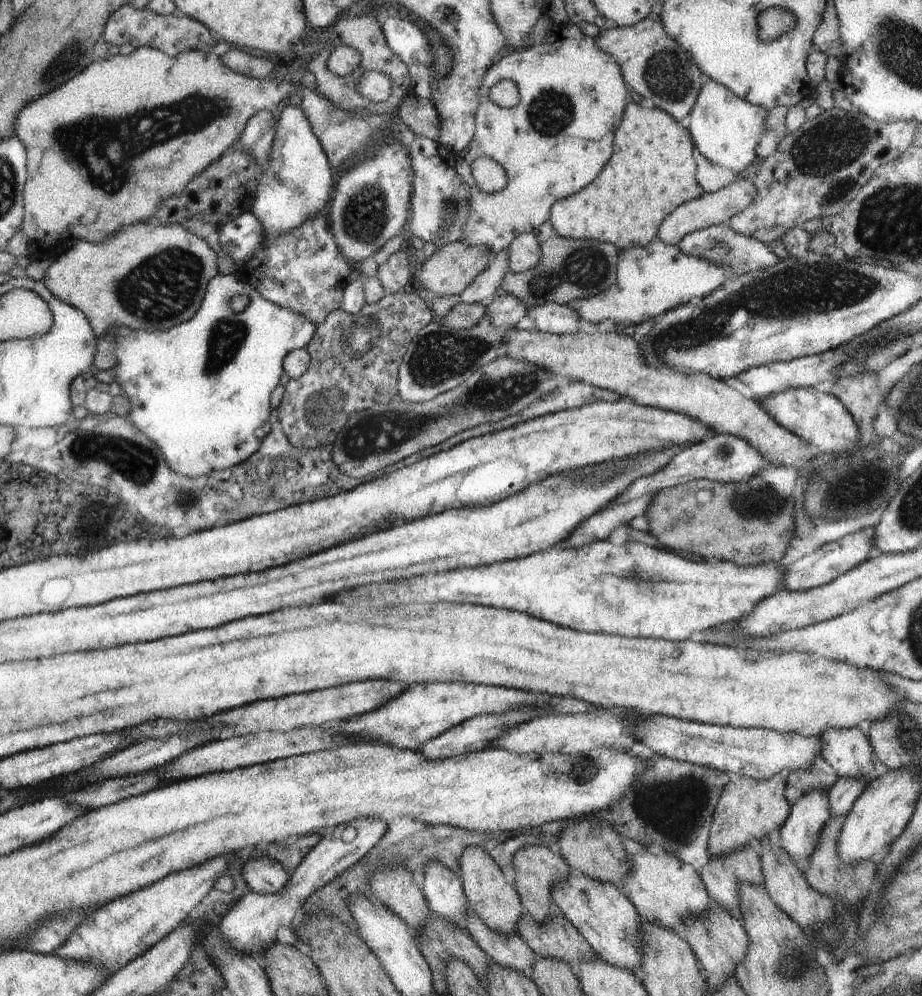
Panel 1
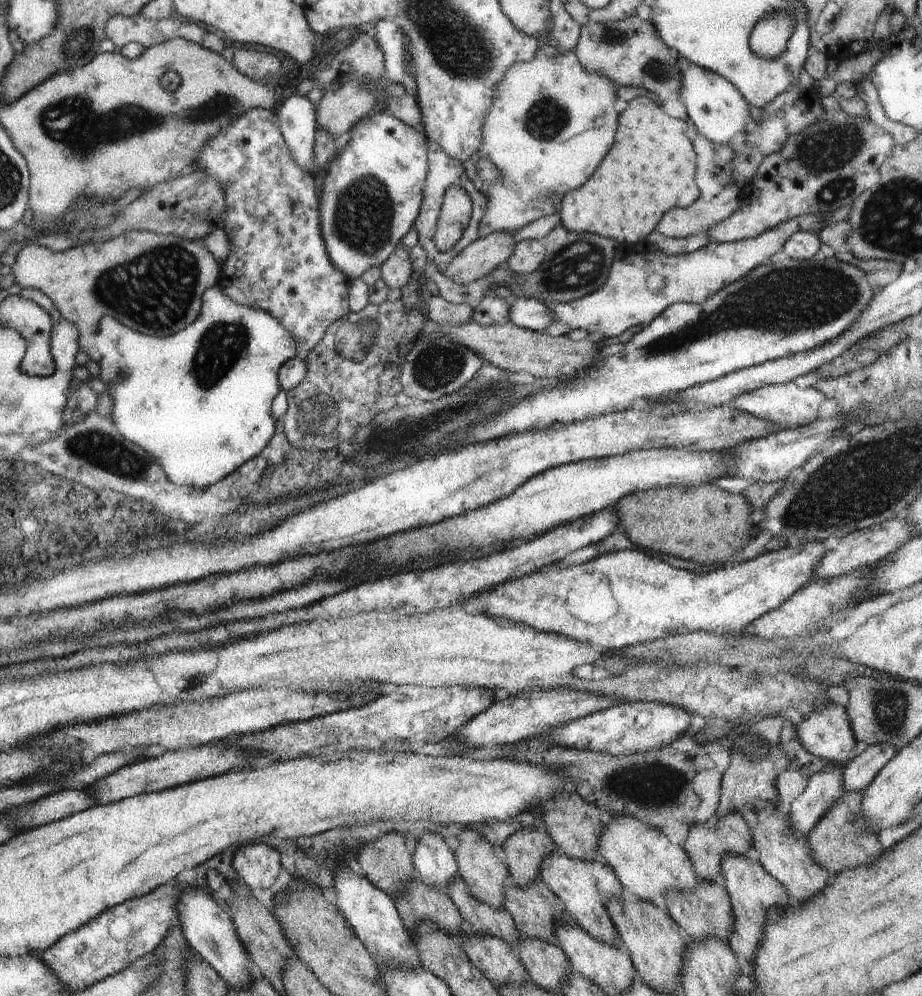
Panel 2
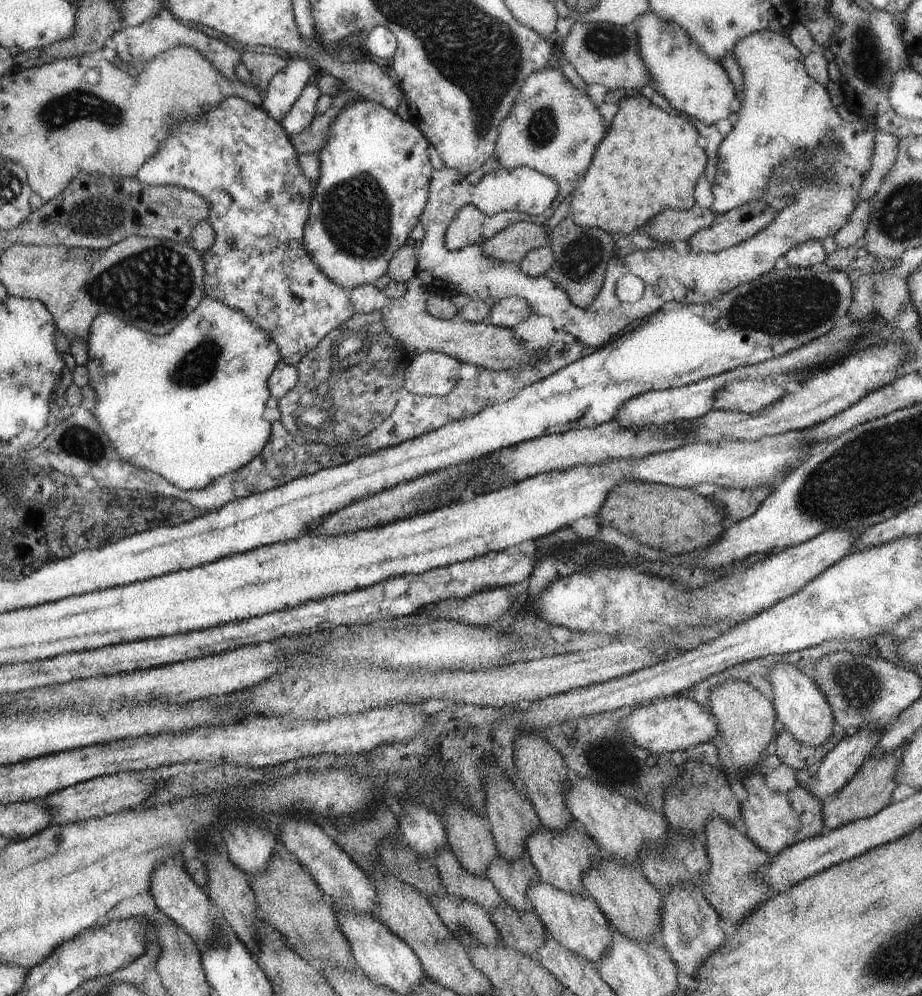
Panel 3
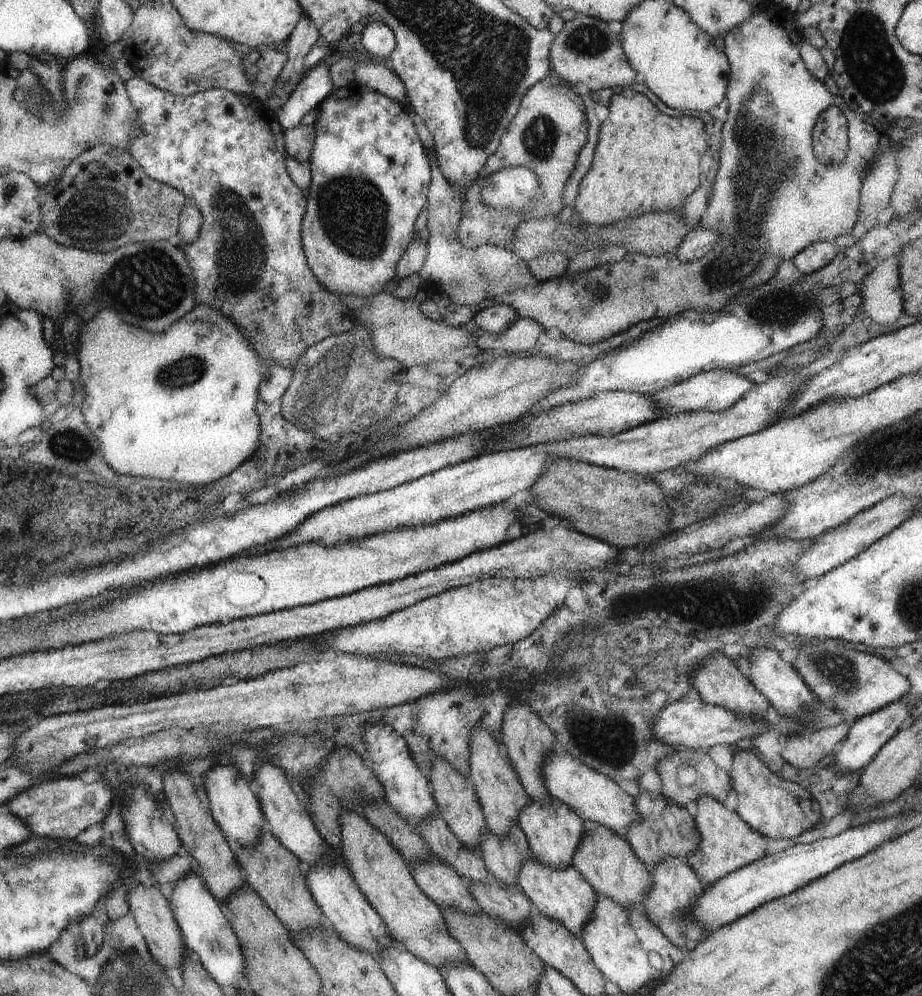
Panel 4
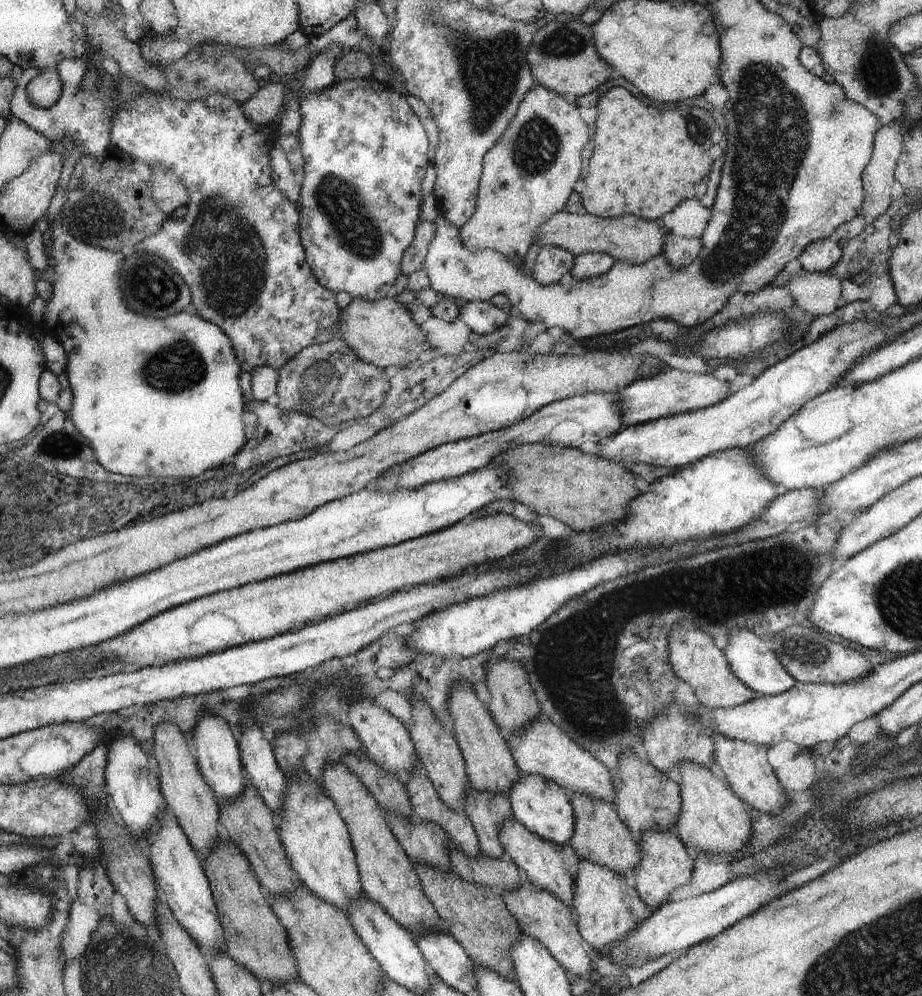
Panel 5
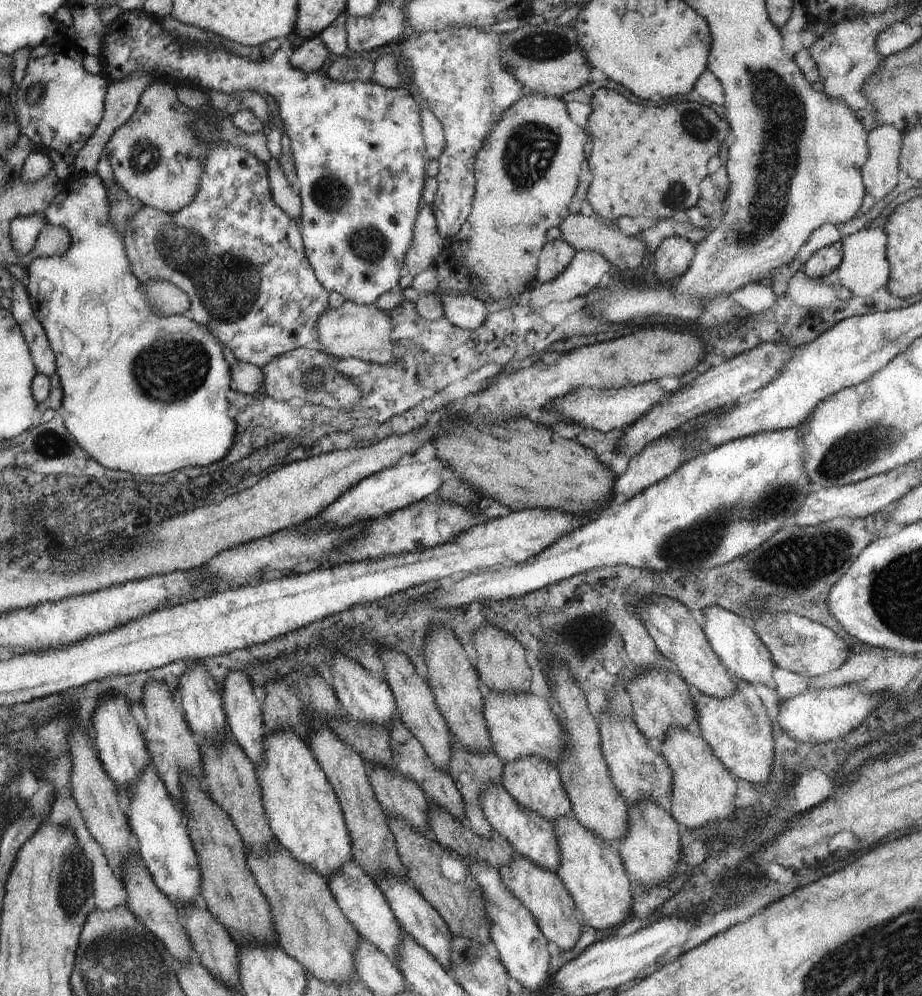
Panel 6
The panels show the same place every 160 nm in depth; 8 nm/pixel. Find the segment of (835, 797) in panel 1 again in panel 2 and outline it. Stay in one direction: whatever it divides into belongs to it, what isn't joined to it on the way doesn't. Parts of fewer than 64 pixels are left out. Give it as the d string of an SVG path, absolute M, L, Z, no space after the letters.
M878 743L868 745L859 756L854 756L843 767L842 782L845 792L864 792L874 777L894 758L892 745Z

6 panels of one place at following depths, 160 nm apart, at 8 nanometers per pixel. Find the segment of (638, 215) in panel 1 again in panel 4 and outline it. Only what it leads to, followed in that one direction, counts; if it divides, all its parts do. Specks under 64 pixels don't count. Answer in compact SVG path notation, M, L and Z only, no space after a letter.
M618 91L611 96L610 104L608 106L610 110L608 117L602 126L600 126L600 140L596 144L596 152L594 152L594 160L592 160L592 166L590 170L586 172L586 176L582 177L578 197L574 202L574 212L582 223L586 223L590 227L605 227L606 225L614 224L615 222L624 220L625 217L642 216L648 213L674 213L680 212L681 208L685 205L686 199L698 188L700 178L702 177L702 169L700 167L700 161L703 156L700 156L698 152L694 152L692 148L692 136L698 136L698 132L702 132L700 128L704 128L702 120L700 118L670 118L669 115L658 110L658 107L654 105L644 94L636 93L632 98L624 97Z

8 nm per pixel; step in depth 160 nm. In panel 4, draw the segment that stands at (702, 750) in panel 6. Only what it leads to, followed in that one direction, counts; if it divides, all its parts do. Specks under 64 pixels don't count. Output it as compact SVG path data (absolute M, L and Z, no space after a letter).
M708 795L699 796L697 805L696 817L693 819L700 834L700 843L696 850L685 858L698 877L706 879L710 884L765 856L764 850L768 844L768 837L746 824L736 811L728 810L724 804Z

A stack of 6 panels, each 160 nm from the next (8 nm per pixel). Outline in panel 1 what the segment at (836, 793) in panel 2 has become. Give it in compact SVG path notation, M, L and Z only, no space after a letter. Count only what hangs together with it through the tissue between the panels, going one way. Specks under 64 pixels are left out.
M812 790L800 796L791 806L790 816L778 833L778 841L786 856L796 864L796 868L804 871L814 854L820 834L830 819L830 806L827 794L820 790Z

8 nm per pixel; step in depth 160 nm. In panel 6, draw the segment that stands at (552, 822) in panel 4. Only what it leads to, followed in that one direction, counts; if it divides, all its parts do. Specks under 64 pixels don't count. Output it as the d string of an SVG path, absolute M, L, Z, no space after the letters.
M530 755L503 763L503 787L523 806L552 822L559 816L570 816L573 806L563 787L555 764L541 756Z

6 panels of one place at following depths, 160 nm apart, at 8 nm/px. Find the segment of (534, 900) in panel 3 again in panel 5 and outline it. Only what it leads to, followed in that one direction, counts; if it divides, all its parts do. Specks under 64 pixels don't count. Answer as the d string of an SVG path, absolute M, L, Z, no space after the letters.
M506 819L498 829L498 838L504 847L506 856L524 872L526 878L538 888L546 889L557 896L567 907L573 910L573 880L577 873L579 858L570 844L559 845L544 840L529 831L518 819Z

